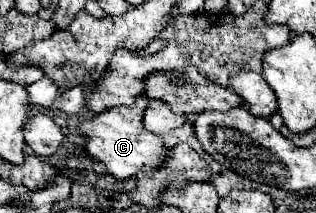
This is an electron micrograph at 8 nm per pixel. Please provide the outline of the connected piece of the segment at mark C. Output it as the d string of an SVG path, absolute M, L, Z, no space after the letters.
M138 97L132 107L112 107L108 111L96 115L90 121L84 121L80 127L80 131L86 139L86 153L96 157L100 163L104 163L108 173L112 177L116 177L118 181L132 179L140 171L152 173L152 171L160 169L164 165L164 161L168 159L168 149L166 149L164 141L158 135L144 129L142 117L144 117L146 107L148 107L148 99Z

